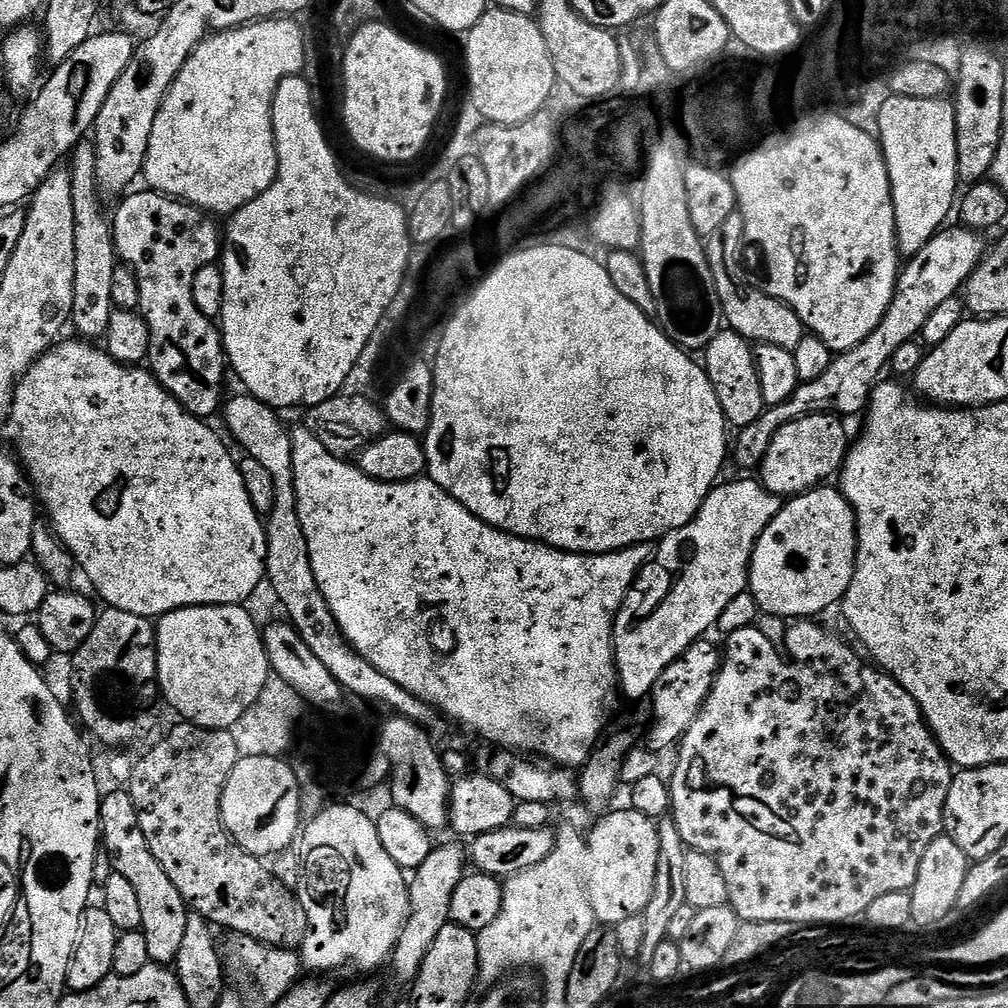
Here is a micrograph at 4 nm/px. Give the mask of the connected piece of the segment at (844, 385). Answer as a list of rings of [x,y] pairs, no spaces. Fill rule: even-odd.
[[[963,226],[945,227],[937,232],[936,237],[916,256],[911,257],[903,265],[900,281],[896,284],[896,293],[890,302],[890,310],[878,324],[878,330],[866,338],[858,346],[848,352],[839,353],[832,364],[814,380],[802,382],[798,390],[786,402],[773,408],[765,407],[764,413],[750,426],[739,429],[734,436],[734,460],[744,468],[759,469],[764,460],[766,450],[770,450],[770,442],[782,426],[803,416],[838,416],[849,418],[865,411],[872,400],[872,389],[885,375],[898,346],[919,337],[922,326],[926,326],[926,318],[938,310],[938,305],[946,302],[946,298],[957,295],[967,284],[970,274],[980,265],[986,255],[985,237],[981,233]]]

